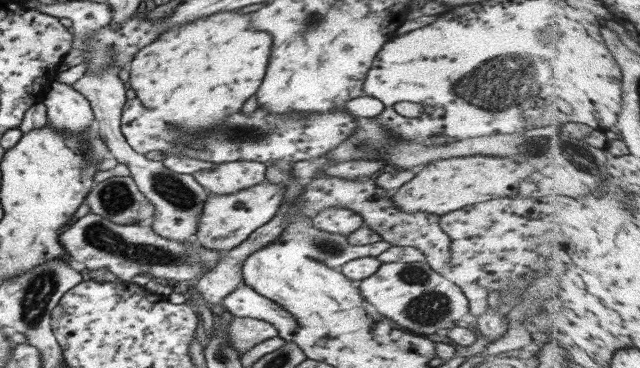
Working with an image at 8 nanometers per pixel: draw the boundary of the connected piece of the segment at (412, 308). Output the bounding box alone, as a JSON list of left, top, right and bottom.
[359,263,469,336]

